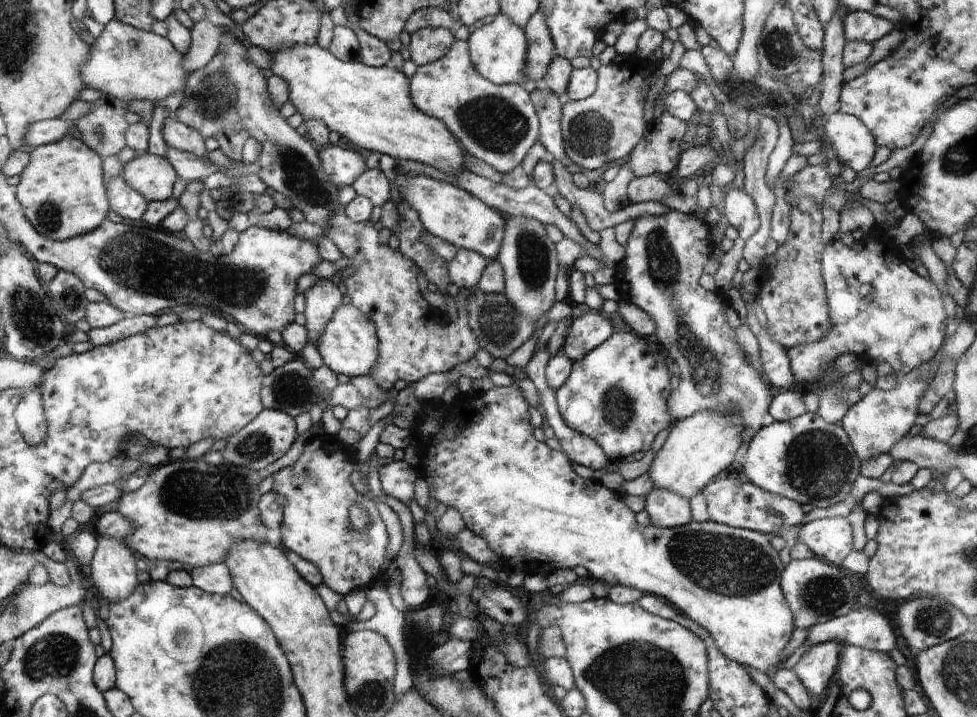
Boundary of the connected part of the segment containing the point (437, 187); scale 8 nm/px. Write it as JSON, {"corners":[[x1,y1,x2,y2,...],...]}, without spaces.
{"corners":[[399,170,396,174,396,184,402,200,408,201,414,210,417,210,421,223,428,233,432,233,460,249,477,252,489,261,498,257,507,227,505,216,468,191,452,184,426,175,406,175,400,173]]}

